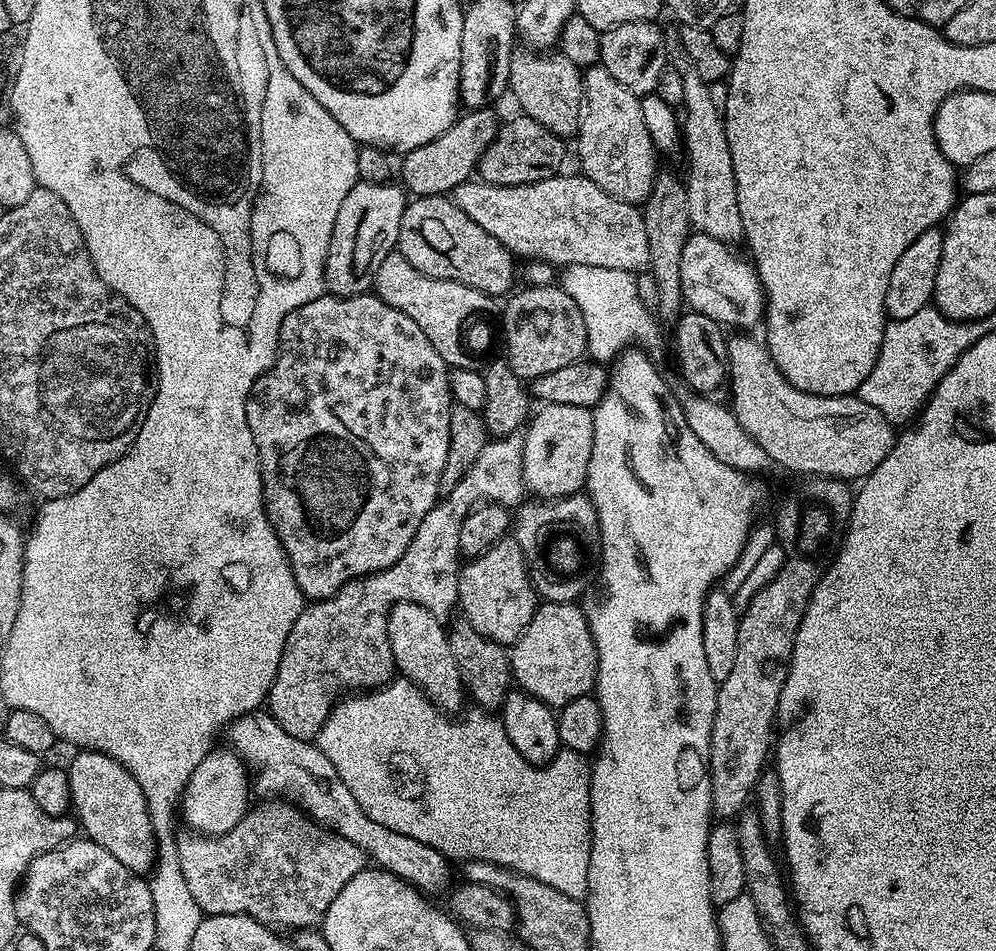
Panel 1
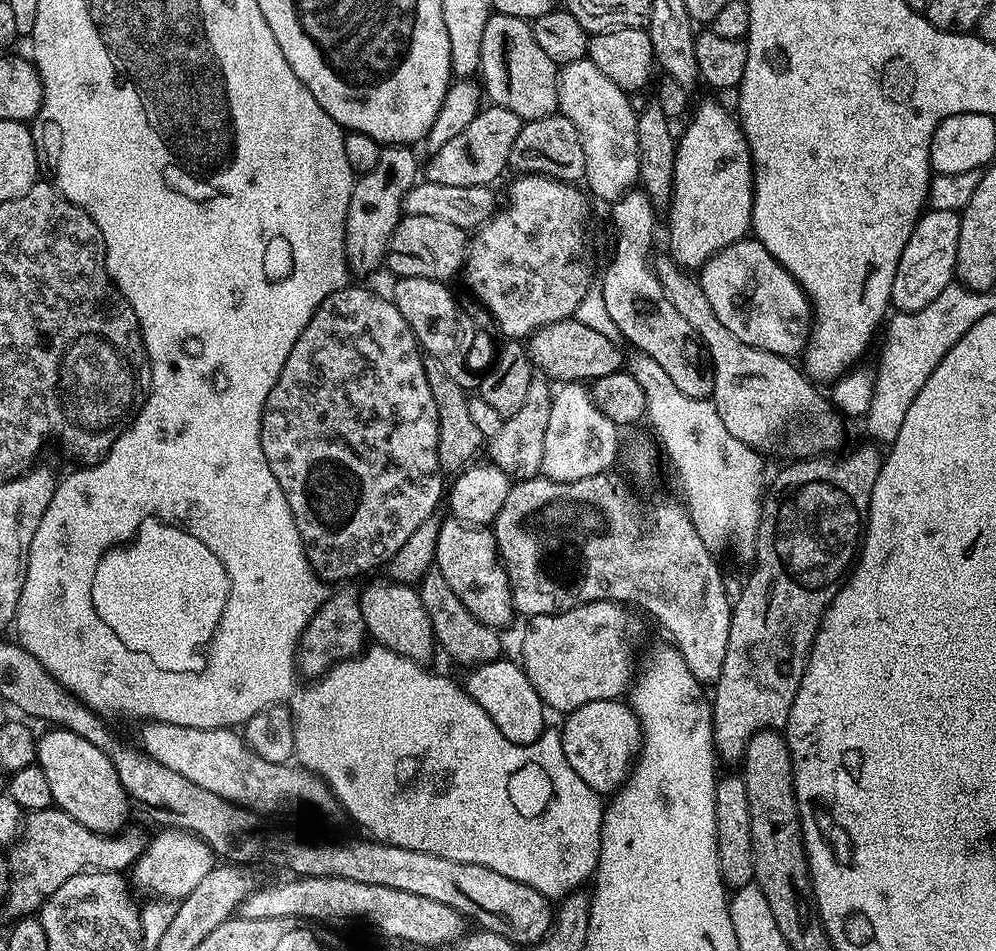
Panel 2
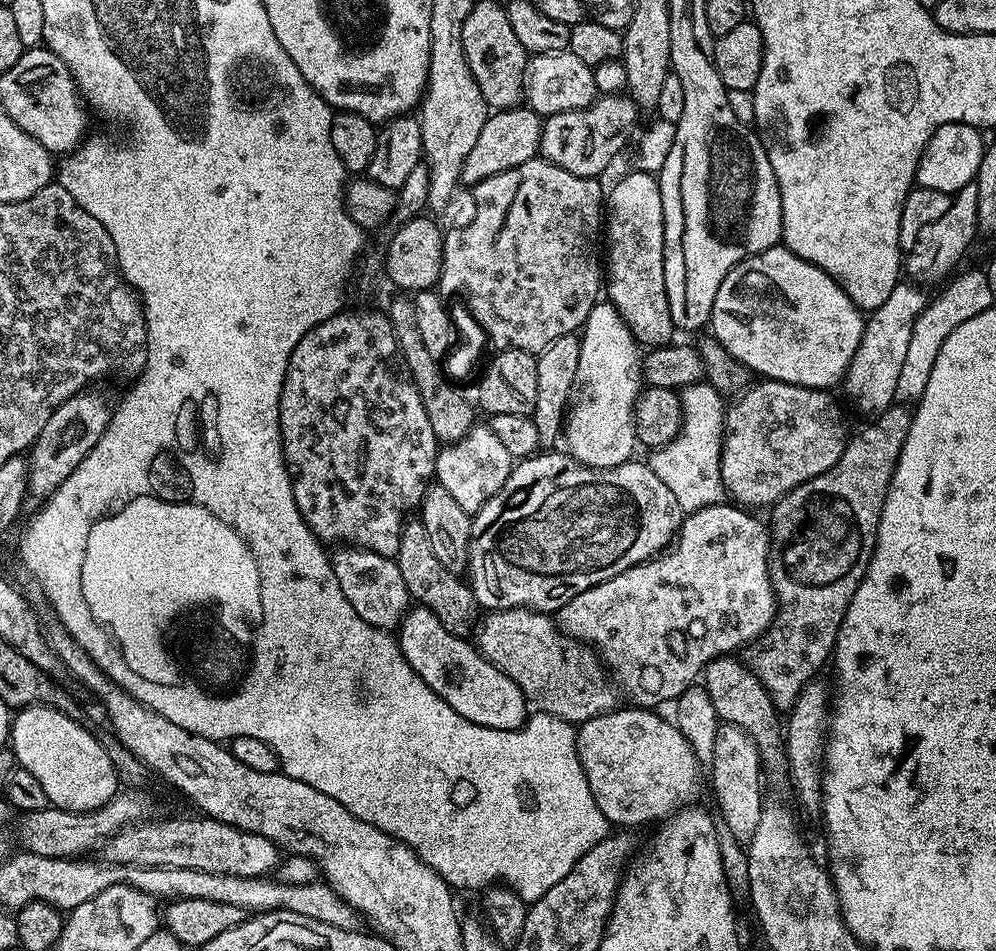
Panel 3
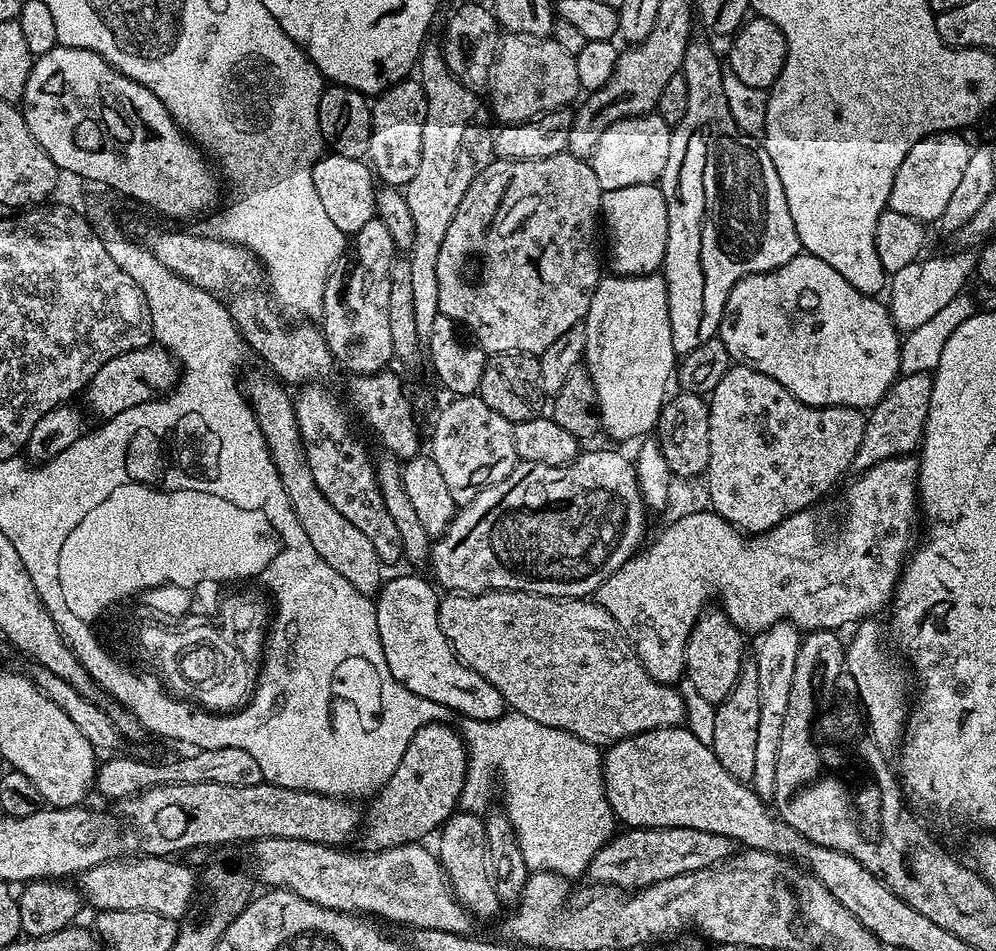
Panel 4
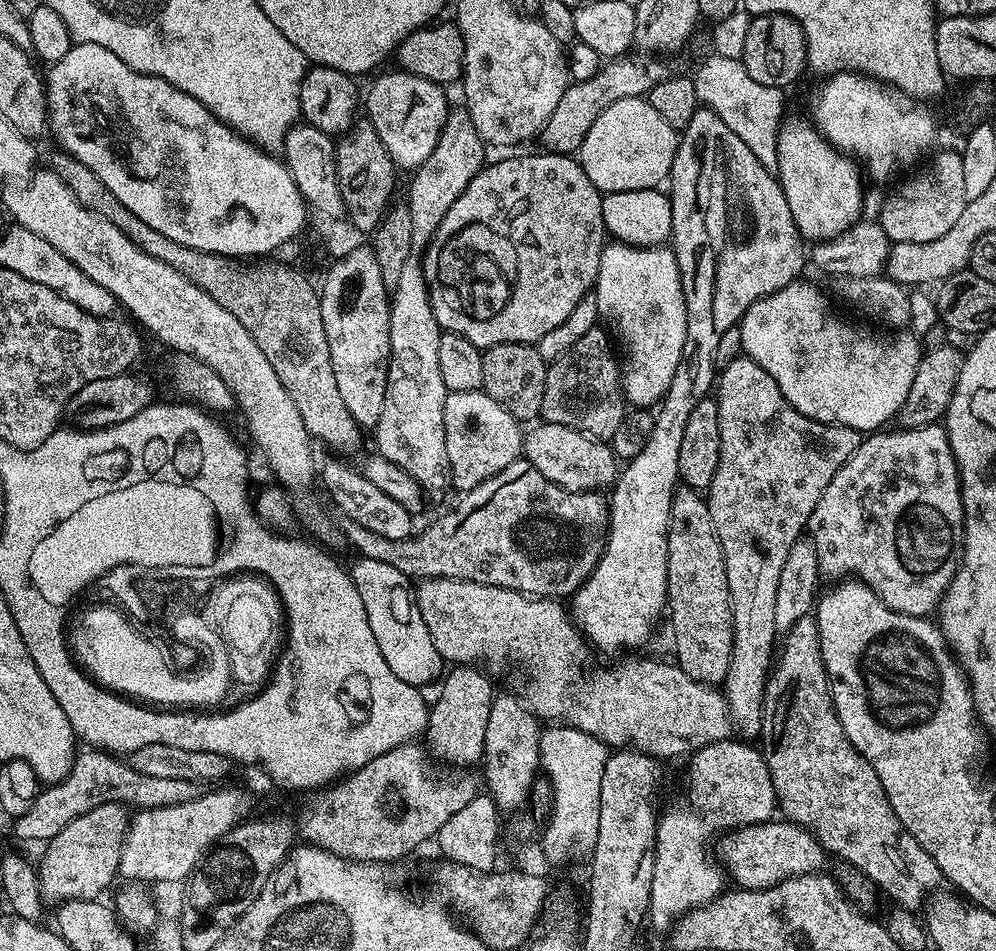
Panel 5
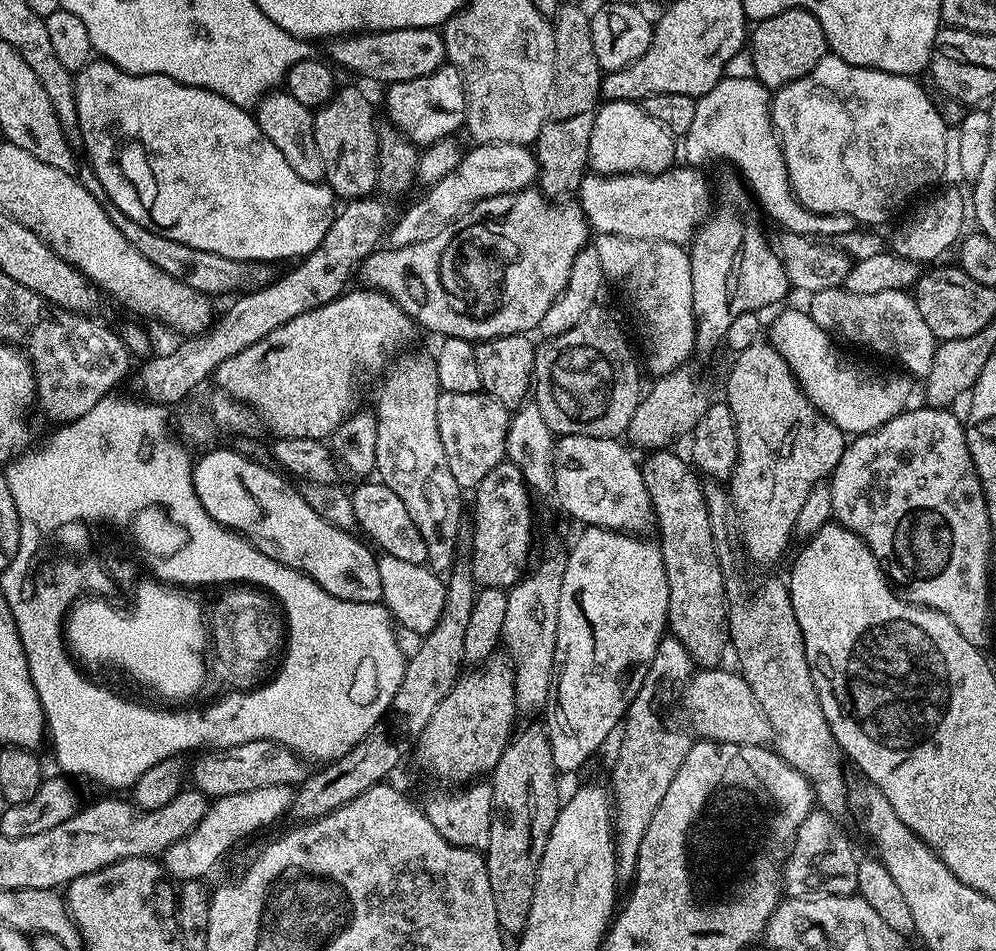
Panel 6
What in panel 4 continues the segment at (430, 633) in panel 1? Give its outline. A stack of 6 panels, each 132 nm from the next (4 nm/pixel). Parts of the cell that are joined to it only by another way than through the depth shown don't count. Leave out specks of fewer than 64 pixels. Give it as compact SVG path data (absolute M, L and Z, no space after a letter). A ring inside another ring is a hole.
M252 376L248 384L246 380L246 399L252 406L252 413L258 418L258 426L274 458L278 478L282 478L282 486L286 486L286 498L290 498L290 506L294 514L298 514L298 522L302 522L302 530L306 530L306 538L310 538L314 550L318 550L319 556L322 557L322 562L327 562L335 572L342 574L342 578L346 578L346 582L350 582L354 590L375 597L382 583L382 565L378 550L374 550L370 538L366 538L366 534L362 534L362 530L358 530L354 522L342 518L342 514L338 514L338 510L334 510L334 506L326 502L326 494L318 490L304 453L293 397L279 379L268 376Z

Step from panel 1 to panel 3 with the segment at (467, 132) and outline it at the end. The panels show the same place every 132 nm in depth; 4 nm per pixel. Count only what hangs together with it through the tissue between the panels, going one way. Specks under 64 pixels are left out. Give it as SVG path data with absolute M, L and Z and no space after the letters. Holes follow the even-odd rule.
M527 106L493 111L486 126L482 126L482 134L478 134L478 142L474 142L470 154L466 154L460 184L474 186L502 170L510 170L514 166L522 166L522 162L537 159L543 125L540 113Z

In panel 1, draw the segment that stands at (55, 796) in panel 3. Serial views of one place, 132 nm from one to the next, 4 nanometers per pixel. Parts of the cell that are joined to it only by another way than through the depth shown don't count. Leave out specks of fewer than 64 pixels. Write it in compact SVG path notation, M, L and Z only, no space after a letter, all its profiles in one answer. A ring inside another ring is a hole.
M80 750L75 754L77 756L73 758L72 765L67 765L66 771L70 778L74 816L83 835L102 846L102 850L110 850L110 854L114 854L114 858L118 858L118 862L122 862L126 870L141 874L151 873L152 865L156 863L156 839L142 786L138 786L132 775L106 754L87 750Z

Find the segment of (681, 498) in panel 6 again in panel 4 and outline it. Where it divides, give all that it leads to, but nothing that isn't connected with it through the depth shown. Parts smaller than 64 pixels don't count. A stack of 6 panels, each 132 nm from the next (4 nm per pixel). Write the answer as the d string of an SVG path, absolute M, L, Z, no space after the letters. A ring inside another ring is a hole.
M723 610L712 611L705 611L697 620L696 625L692 627L684 659L686 680L692 683L693 690L709 706L722 703L734 690L734 686L738 682L738 674L746 663L746 657L744 657L745 633L732 625L730 618Z

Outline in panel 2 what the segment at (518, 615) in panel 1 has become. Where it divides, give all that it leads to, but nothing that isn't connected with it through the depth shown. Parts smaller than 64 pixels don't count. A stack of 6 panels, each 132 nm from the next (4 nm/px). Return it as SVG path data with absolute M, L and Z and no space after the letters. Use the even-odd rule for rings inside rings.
M455 518L441 519L434 568L442 574L442 578L446 578L450 590L462 598L462 606L466 606L466 610L470 610L478 622L486 622L486 626L504 630L512 616L517 615L508 575L500 563L500 552L496 548L491 527L463 524Z

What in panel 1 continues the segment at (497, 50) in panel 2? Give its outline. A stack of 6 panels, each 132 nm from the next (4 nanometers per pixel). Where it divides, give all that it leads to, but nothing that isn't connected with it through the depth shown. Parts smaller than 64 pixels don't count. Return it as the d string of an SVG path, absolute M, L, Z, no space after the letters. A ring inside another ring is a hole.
M513 47L510 58L510 96L516 99L521 113L546 126L555 136L575 137L580 131L580 114L584 107L582 70L570 58L559 54L537 54L531 47Z

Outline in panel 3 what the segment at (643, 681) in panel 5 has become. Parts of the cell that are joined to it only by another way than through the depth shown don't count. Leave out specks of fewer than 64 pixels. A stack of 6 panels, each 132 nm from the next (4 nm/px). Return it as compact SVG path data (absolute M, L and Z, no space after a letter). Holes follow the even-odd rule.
M501 608L489 611L485 616L488 617L484 621L483 619L479 621L480 629L479 624L475 629L477 632L476 636L474 632L474 646L491 664L498 666L502 674L518 682L529 705L535 706L539 711L548 712L559 720L565 720L573 726L579 726L585 720L613 711L617 707L618 692L613 681L606 675L601 657L589 645L565 636L551 615L533 612L530 608Z

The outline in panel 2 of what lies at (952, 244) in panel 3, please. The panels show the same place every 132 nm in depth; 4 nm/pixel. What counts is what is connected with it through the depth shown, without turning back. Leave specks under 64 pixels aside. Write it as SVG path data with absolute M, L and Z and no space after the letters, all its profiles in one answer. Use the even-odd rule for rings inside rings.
M928 210L921 215L914 226L914 234L910 234L910 242L906 242L906 250L902 250L902 258L898 258L898 274L894 274L892 287L893 309L902 312L922 310L922 306L930 306L946 286L953 283L958 258L958 230L960 229L960 213L950 210Z

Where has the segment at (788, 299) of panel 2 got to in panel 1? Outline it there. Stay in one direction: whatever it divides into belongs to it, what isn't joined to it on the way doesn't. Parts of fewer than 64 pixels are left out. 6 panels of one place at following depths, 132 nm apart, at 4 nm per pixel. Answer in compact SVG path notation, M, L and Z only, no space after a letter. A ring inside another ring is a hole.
M693 231L682 248L683 303L693 313L710 318L721 326L736 328L732 330L752 330L748 328L755 324L757 327L764 318L764 288L755 263L748 258L743 260L736 251L733 245L718 242L718 238Z

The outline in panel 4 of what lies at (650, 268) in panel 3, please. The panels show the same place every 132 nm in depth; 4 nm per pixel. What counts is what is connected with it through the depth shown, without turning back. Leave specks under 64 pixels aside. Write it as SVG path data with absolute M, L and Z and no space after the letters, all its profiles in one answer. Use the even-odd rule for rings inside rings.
M655 184L623 186L605 191L600 198L603 223L612 239L612 268L618 276L650 276L664 267L668 241L668 207Z

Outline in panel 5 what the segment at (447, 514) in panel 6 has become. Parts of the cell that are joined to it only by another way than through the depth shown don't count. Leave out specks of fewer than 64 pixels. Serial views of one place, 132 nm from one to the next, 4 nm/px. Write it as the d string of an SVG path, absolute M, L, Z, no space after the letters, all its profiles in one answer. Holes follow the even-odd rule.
M409 262L403 268L398 286L391 289L388 309L390 354L386 403L382 406L382 418L378 418L374 429L375 451L394 462L394 466L402 466L410 478L420 483L425 493L449 491L452 475L450 458L446 458L444 429L449 391L446 382L442 382L442 370L438 367L438 342L442 329L434 318L428 283L419 263Z

